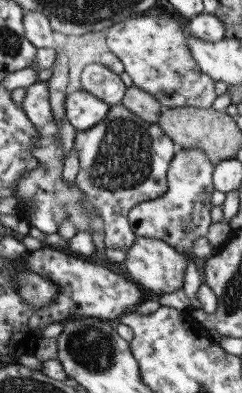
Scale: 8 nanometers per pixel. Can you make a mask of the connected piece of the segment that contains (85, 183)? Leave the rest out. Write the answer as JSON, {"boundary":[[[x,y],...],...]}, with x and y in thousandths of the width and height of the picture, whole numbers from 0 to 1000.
{"boundary":[[[488,265],[459,270],[446,295],[388,326],[318,333],[302,374],[331,417],[310,468],[430,560],[434,631],[525,639],[566,603],[533,565],[537,532],[682,494],[690,438],[736,372],[661,321],[599,310]]]}

